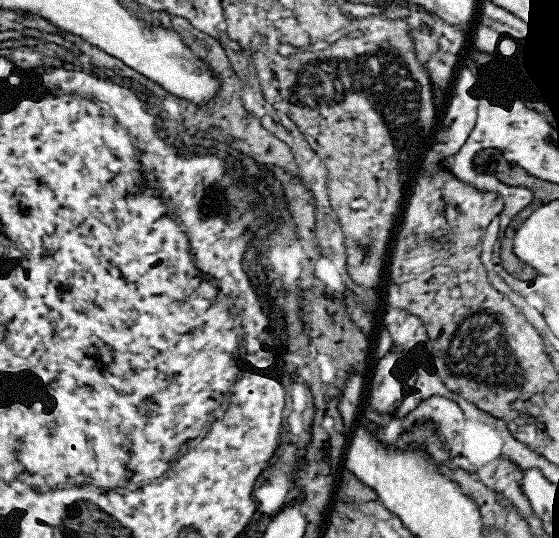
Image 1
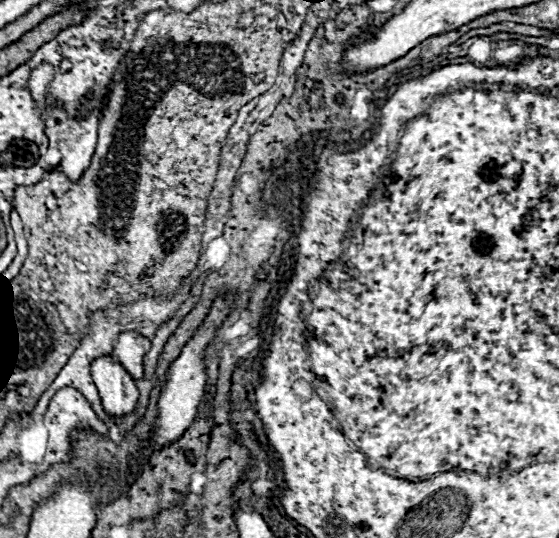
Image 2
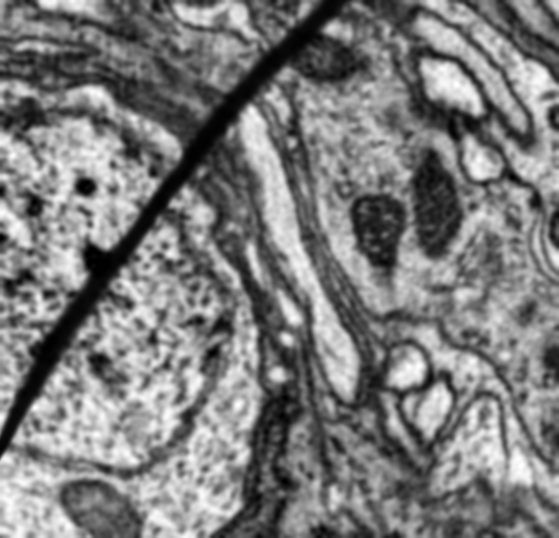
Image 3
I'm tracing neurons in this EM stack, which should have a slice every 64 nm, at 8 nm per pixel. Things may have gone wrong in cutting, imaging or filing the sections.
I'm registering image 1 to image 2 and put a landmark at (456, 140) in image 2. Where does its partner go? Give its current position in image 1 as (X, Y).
(74, 151)

